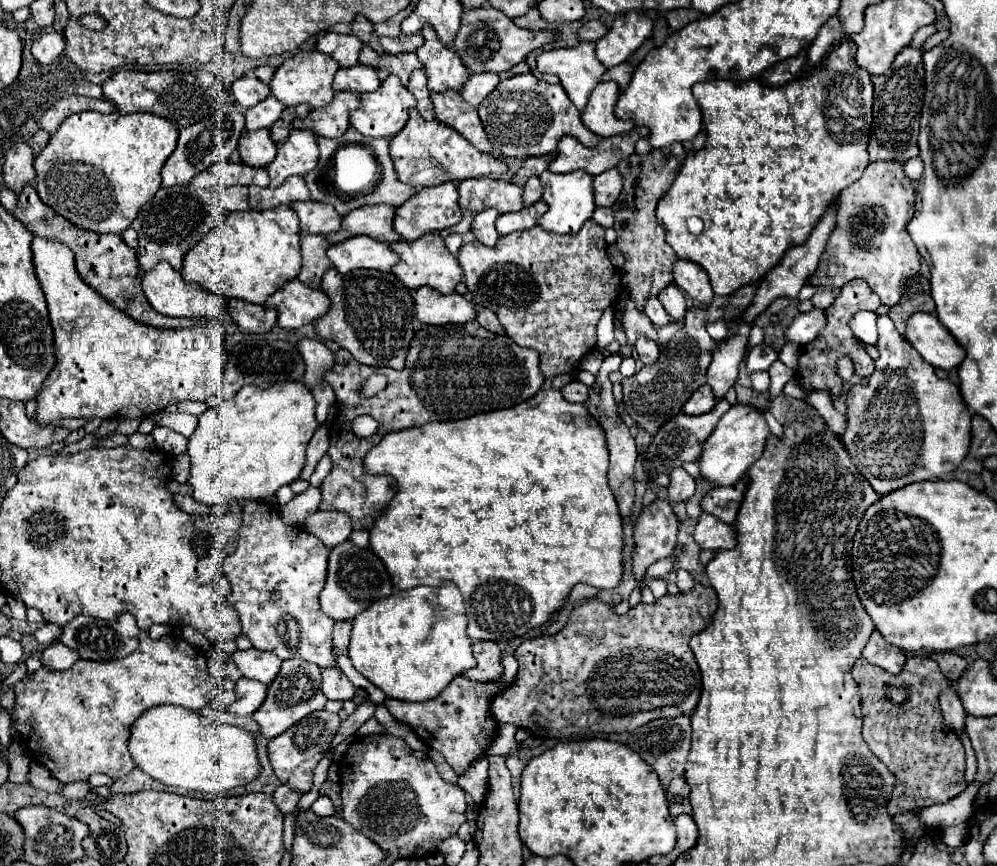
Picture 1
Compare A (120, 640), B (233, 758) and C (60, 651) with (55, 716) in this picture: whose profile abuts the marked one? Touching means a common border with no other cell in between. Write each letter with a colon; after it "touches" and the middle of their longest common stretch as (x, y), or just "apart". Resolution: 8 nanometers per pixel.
A: touches (115, 659)
B: touches (142, 714)
C: touches (60, 670)

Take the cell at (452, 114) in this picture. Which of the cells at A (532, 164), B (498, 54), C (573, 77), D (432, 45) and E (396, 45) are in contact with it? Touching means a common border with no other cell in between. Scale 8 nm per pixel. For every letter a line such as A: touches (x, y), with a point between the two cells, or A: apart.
A: apart
B: apart
C: apart
D: touches (446, 90)
E: apart

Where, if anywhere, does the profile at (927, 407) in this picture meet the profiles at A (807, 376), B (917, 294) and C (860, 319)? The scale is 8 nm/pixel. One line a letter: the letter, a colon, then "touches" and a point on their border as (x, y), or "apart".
A: touches (873, 370)
B: touches (894, 326)
C: touches (877, 330)

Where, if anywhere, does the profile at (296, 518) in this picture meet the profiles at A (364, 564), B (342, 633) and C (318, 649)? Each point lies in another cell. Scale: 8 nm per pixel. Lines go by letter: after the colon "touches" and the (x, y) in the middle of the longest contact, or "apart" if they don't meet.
A: apart
B: apart
C: touches (287, 523)

